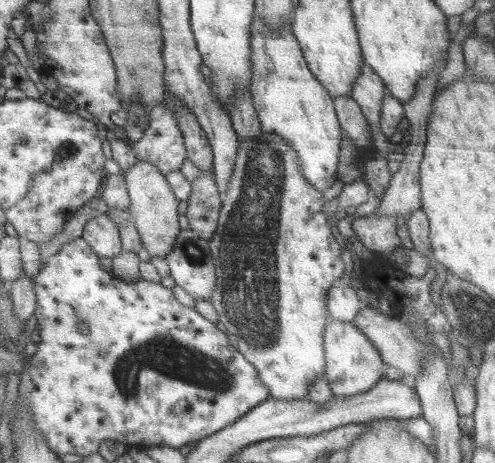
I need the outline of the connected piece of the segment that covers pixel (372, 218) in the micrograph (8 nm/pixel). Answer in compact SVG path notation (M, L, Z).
M371 214L369 217L353 220L352 229L370 251L389 255L402 246L396 230L397 218L398 216Z

